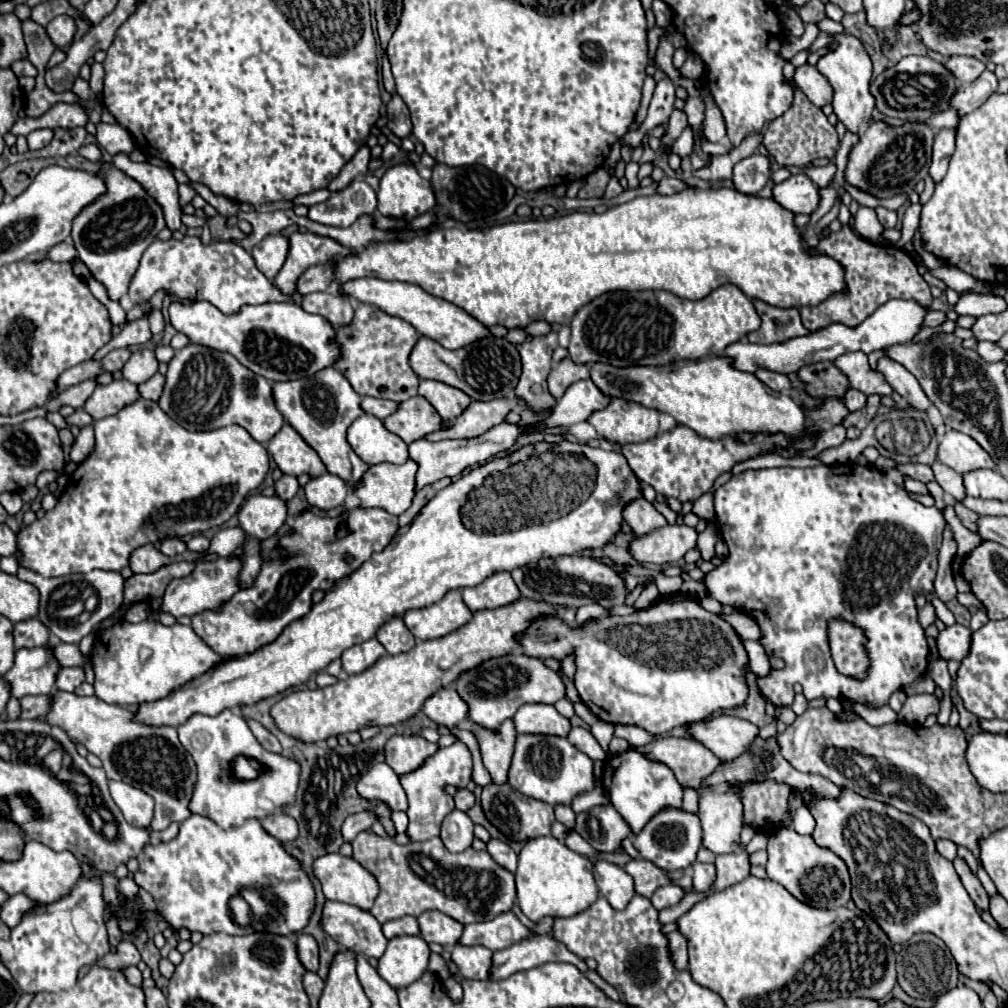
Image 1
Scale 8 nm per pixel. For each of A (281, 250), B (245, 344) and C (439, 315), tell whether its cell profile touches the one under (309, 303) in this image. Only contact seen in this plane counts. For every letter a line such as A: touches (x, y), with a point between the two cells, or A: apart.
A: apart
B: touches (318, 314)
C: touches (344, 294)

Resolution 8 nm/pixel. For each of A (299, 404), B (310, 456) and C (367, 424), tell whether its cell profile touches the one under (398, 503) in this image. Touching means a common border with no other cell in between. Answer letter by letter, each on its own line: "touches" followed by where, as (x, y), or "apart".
A: touches (360, 478)
B: apart
C: touches (389, 462)

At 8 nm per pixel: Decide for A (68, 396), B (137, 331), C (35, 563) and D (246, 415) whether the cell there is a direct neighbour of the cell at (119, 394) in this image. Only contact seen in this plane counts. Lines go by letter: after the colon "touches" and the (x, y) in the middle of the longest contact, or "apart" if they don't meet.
A: touches (90, 396)
B: apart
C: touches (119, 411)
D: apart

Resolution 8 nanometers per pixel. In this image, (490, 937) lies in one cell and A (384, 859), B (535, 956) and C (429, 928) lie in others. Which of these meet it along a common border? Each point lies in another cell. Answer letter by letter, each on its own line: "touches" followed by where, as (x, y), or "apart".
A: touches (489, 919)
B: touches (514, 944)
C: touches (461, 934)

